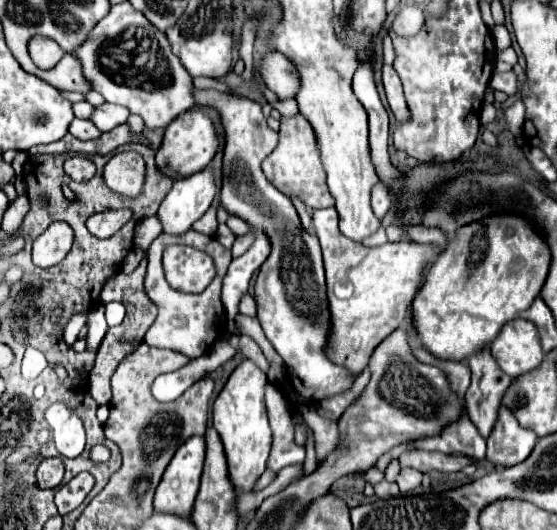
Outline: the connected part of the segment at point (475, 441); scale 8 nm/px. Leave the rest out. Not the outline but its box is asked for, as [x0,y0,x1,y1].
[405,415,485,459]

